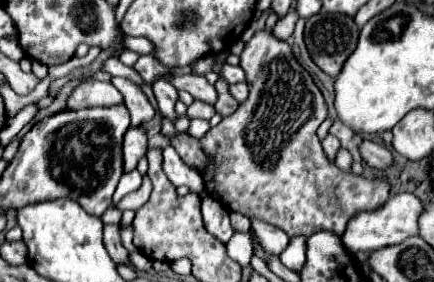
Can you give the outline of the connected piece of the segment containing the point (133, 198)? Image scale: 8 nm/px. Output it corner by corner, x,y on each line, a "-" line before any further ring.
144,176
142,188
138,188
138,192
128,194
120,204
116,204
116,208
122,210
122,212
124,212
124,210
138,210
138,208
142,208
142,206
146,204
148,196
150,196
150,178

